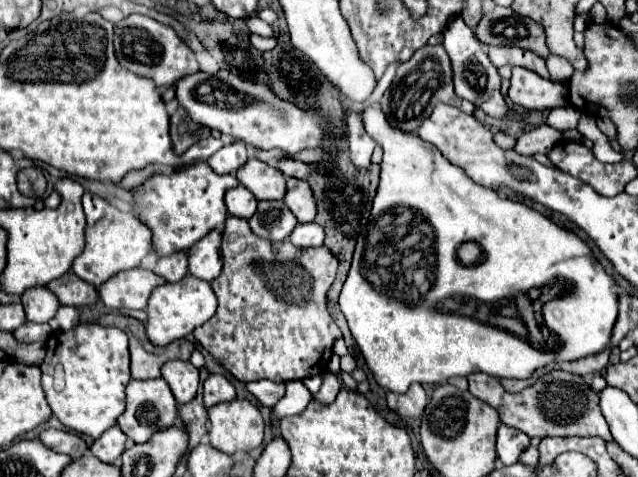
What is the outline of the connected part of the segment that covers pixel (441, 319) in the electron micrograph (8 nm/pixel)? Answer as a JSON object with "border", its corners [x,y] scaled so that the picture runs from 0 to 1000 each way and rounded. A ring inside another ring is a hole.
{"border":[[[580,216],[564,245],[577,283],[583,283],[589,304],[602,312],[596,350],[599,384],[592,388],[583,421],[583,442],[574,472],[577,484],[589,484],[602,451],[621,451],[621,442],[658,442],[677,476],[652,468],[652,476],[646,476],[646,493],[665,493],[665,509],[658,509],[658,518],[671,518],[674,535],[683,526],[683,551],[690,551],[690,568],[683,568],[683,597],[671,614],[671,635],[665,635],[665,644],[627,644],[627,635],[614,635],[608,618],[583,610],[583,593],[564,577],[564,551],[571,551],[571,501],[577,501],[577,493],[567,488],[558,509],[552,560],[533,614],[533,648],[561,719],[561,732],[567,736],[599,816],[633,824],[646,803],[693,807],[705,790],[737,786],[746,778],[787,795],[828,795],[840,774],[862,761],[903,757],[953,732],[962,677],[969,669],[972,614],[962,581],[947,568],[944,551],[931,539],[931,526],[918,505],[912,505],[903,488],[875,476],[840,438],[831,438],[815,421],[784,413],[774,396],[743,384],[677,300],[661,296],[652,279],[614,266],[605,254],[596,216]],[[734,505],[746,505],[759,526],[759,543],[737,560],[724,556],[718,543],[721,514]],[[793,614],[824,614],[818,618],[818,631],[809,631],[815,660],[803,660],[803,669],[796,669],[796,690]]]}

